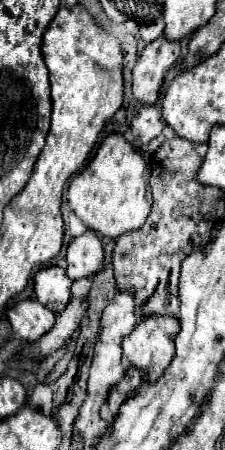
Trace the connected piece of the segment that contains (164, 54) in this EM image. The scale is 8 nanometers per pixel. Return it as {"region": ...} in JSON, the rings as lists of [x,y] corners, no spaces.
{"region":[[[164,35],[144,47],[132,71],[132,93],[138,103],[154,105],[162,93],[168,69],[180,59],[180,43],[164,41]]]}

